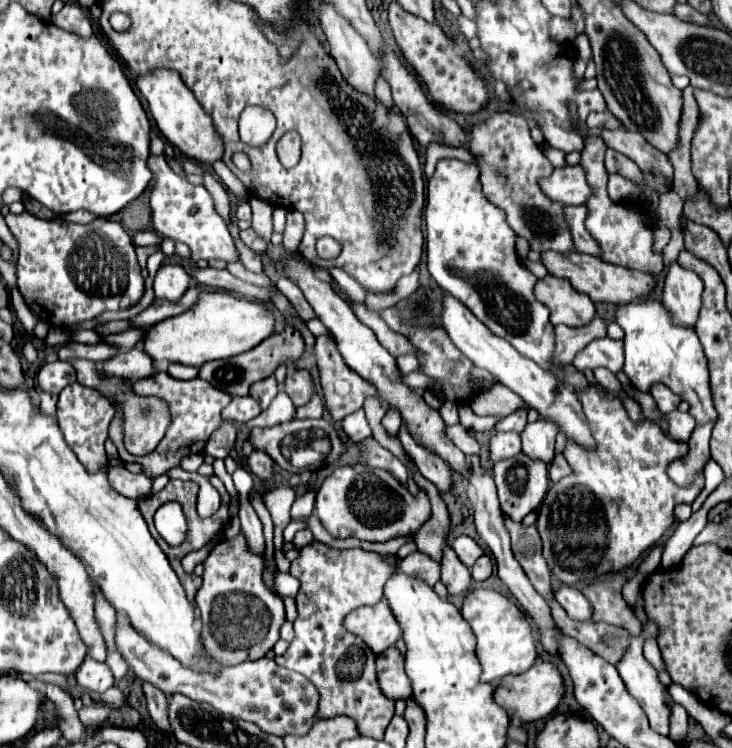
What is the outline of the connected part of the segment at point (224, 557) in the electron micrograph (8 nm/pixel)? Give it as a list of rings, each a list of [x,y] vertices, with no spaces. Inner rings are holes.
[[[242,533],[218,543],[206,557],[204,581],[196,593],[196,603],[202,611],[202,647],[210,661],[222,667],[256,661],[262,659],[280,639],[280,625],[286,621],[284,603],[264,585],[262,573],[262,559],[246,549]]]

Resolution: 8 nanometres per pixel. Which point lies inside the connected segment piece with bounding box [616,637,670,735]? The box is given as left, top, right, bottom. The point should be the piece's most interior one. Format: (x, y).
(639, 676)

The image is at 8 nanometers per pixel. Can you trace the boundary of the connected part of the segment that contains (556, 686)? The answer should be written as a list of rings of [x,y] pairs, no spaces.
[[[538,661],[520,675],[504,677],[494,689],[494,701],[510,715],[510,719],[520,719],[524,723],[530,723],[548,717],[560,703],[562,693],[564,693],[564,685],[560,671],[548,661]]]

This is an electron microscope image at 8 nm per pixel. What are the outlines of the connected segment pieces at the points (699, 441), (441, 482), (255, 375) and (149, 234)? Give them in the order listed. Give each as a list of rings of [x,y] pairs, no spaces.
[[[708,423],[708,427],[698,425],[688,441],[688,453],[668,465],[668,477],[676,485],[690,487],[694,479],[704,471],[704,465],[710,461],[710,433],[712,423]]]
[[[402,427],[402,431],[400,431],[400,443],[404,445],[406,453],[410,453],[412,459],[416,461],[420,473],[422,473],[428,481],[432,481],[432,483],[438,487],[440,493],[450,493],[450,491],[452,491],[452,485],[454,485],[454,483],[452,483],[450,467],[448,467],[438,455],[434,455],[434,453],[426,451],[424,447],[420,447],[420,445],[410,437],[410,433],[408,433],[406,427]]]
[[[288,325],[282,335],[272,335],[268,339],[264,339],[258,347],[254,347],[248,353],[242,353],[242,355],[236,355],[236,357],[230,357],[230,359],[218,359],[218,361],[204,363],[200,367],[198,377],[204,379],[204,381],[208,381],[210,385],[214,385],[220,391],[244,397],[244,395],[248,395],[248,387],[254,381],[266,379],[268,375],[272,375],[276,371],[276,367],[280,363],[284,363],[288,359],[298,359],[302,355],[302,351],[304,351],[304,339],[302,339],[300,331]]]
[[[140,231],[134,235],[134,243],[136,245],[158,245],[162,243],[162,237],[156,231]]]

